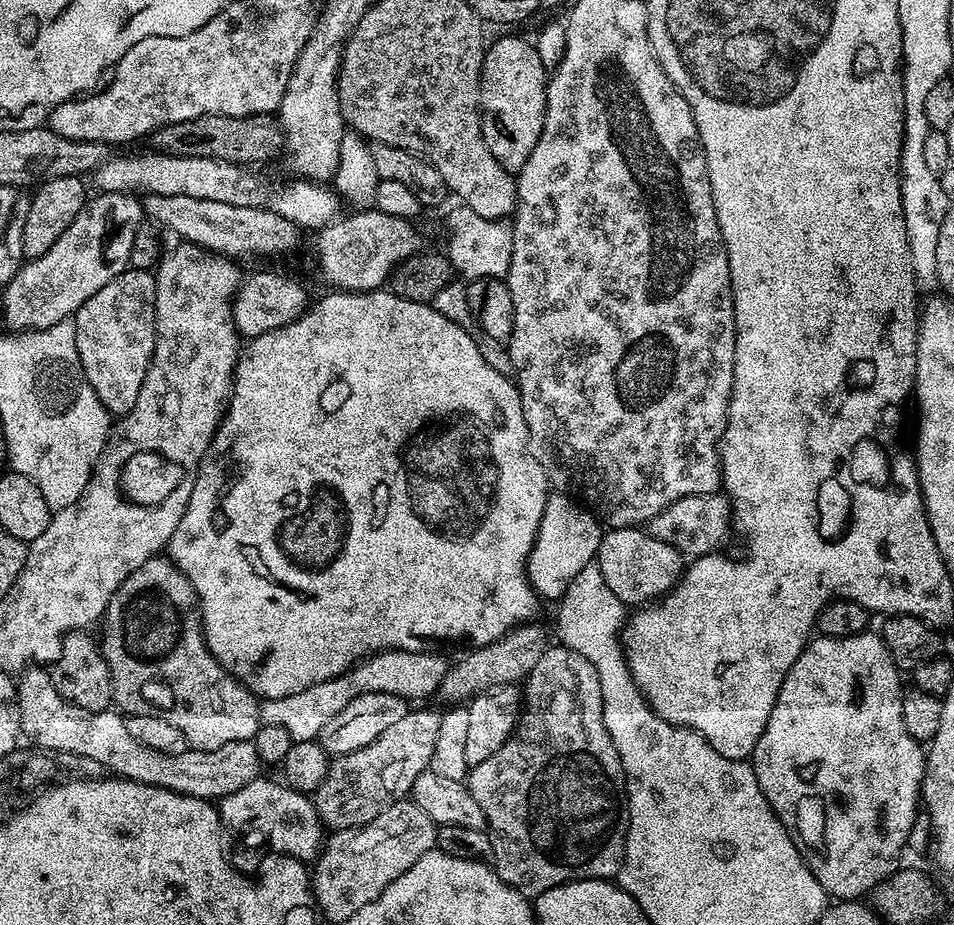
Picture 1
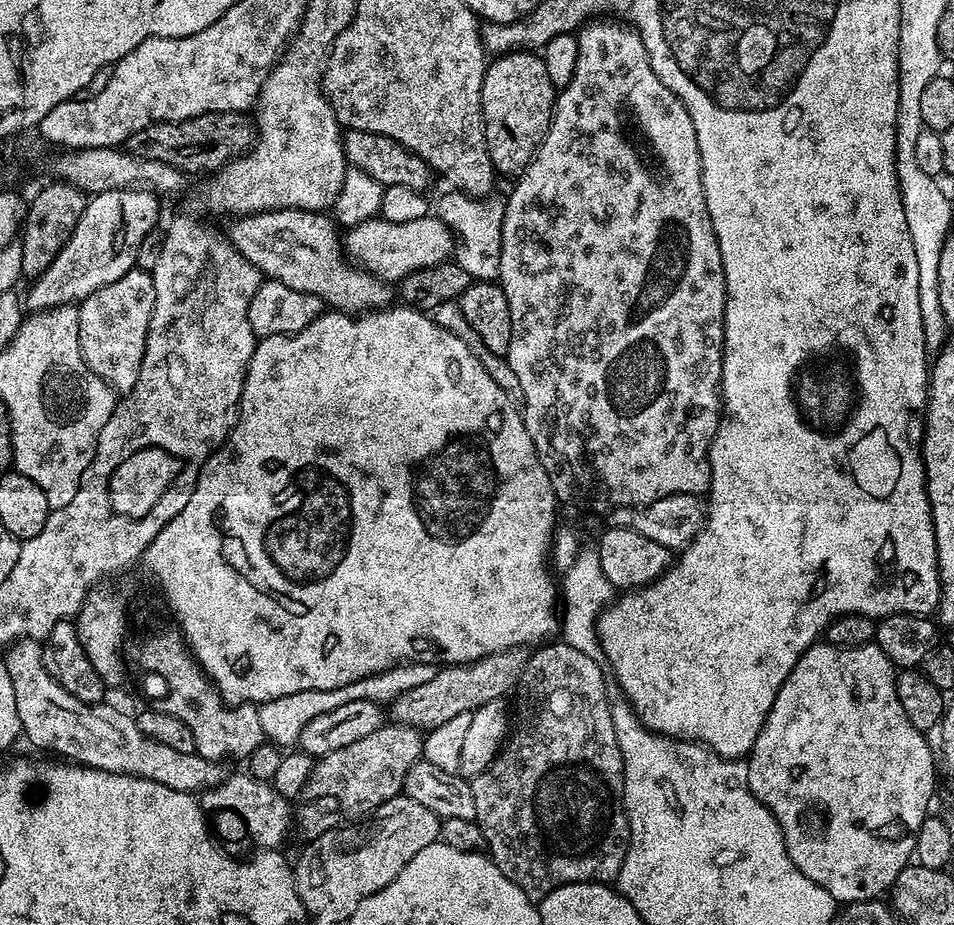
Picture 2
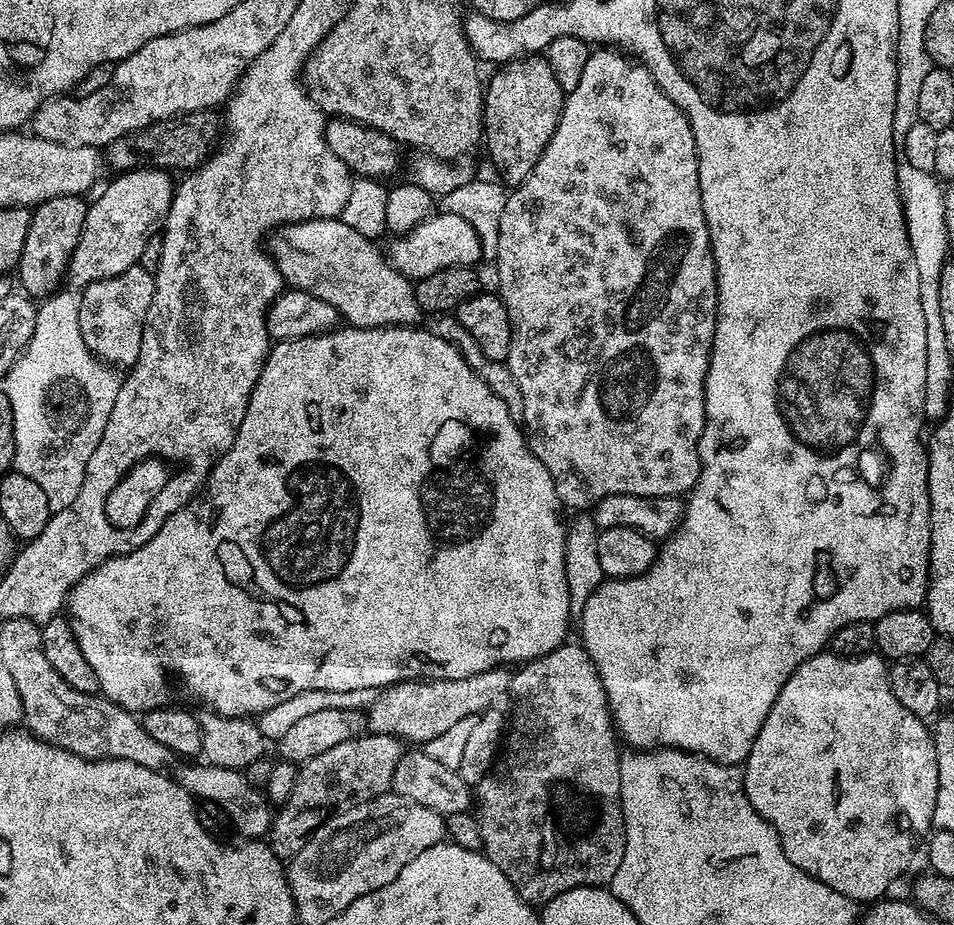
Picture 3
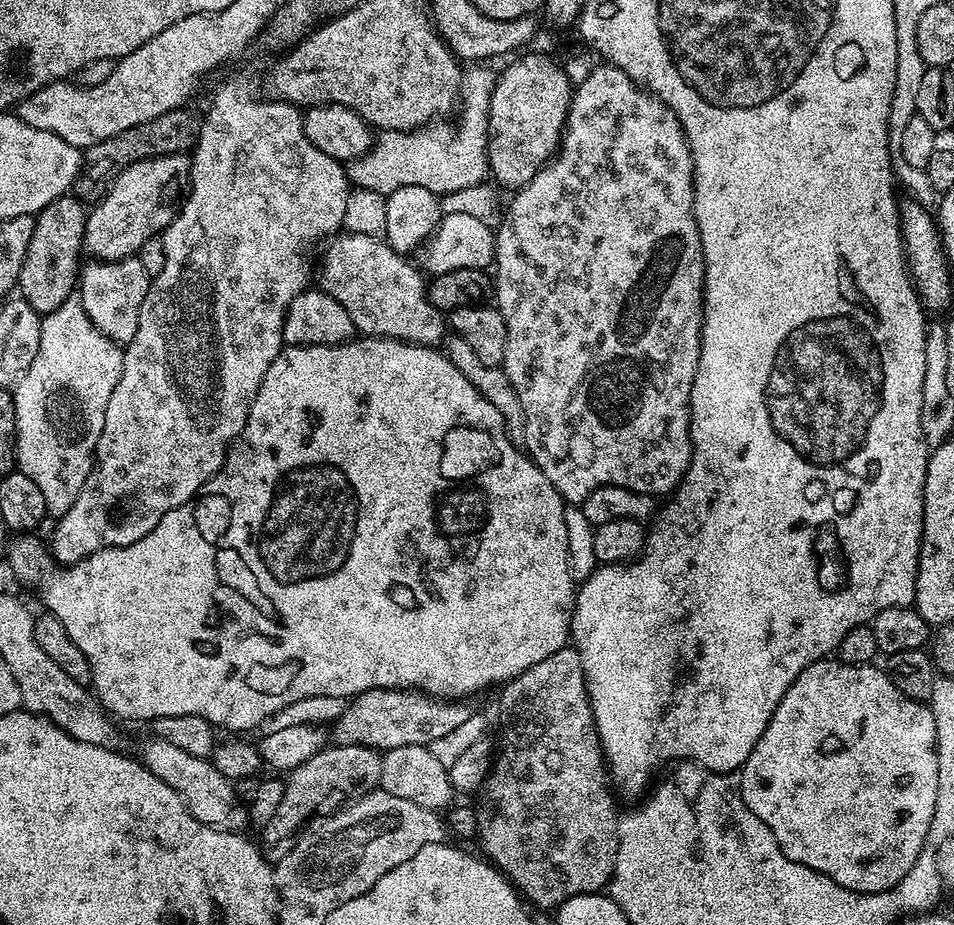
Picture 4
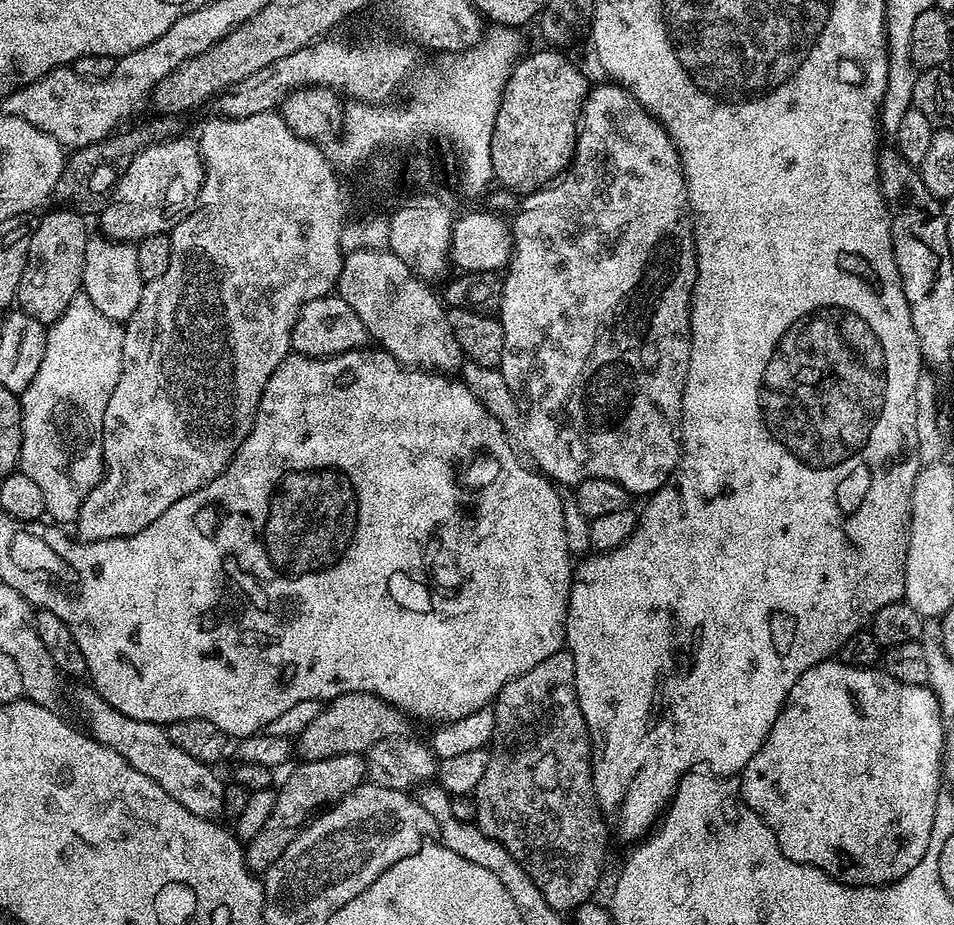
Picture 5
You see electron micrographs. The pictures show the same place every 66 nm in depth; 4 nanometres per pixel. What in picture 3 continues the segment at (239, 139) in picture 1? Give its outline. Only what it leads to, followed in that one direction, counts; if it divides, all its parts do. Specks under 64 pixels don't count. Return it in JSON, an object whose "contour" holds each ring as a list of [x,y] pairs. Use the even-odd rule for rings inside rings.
{"contour":[[[215,111],[184,112],[180,116],[172,116],[169,120],[156,120],[150,126],[142,126],[130,134],[122,134],[122,138],[114,138],[114,142],[106,145],[106,160],[107,163],[109,160],[116,170],[199,168],[213,151],[217,143],[216,131],[221,131],[221,128],[221,117]]]}

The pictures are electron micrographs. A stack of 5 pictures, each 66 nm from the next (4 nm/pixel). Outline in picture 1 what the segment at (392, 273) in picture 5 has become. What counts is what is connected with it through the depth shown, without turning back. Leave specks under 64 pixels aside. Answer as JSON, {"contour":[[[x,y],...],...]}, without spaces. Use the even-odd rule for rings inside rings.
{"contour":[[[149,194],[143,197],[142,203],[145,217],[149,221],[157,220],[152,222],[161,229],[169,228],[170,231],[180,235],[181,241],[227,258],[280,256],[300,244],[301,227],[280,217],[268,207],[232,206],[224,202],[206,202],[206,198]]]}

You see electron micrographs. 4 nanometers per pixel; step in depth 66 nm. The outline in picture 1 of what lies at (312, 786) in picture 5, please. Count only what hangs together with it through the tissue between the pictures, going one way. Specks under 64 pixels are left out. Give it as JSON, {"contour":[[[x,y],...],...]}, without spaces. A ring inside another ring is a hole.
{"contour":[[[424,706],[413,707],[400,722],[395,723],[390,730],[386,730],[368,746],[347,753],[345,756],[335,757],[329,763],[326,778],[314,793],[316,812],[325,829],[345,832],[347,828],[361,828],[363,824],[370,823],[374,818],[378,818],[378,814],[382,814],[382,810],[405,799],[411,793],[418,776],[429,771],[442,716],[439,711],[436,713],[432,708],[420,707]]]}

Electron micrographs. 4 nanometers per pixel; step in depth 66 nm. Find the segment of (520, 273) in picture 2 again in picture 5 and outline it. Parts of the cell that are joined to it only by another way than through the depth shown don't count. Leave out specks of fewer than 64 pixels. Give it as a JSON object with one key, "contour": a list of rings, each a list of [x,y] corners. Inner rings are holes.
{"contour":[[[611,82],[603,83],[589,91],[579,110],[576,148],[572,151],[572,162],[562,178],[527,193],[519,201],[518,211],[511,217],[512,257],[508,259],[502,276],[498,309],[498,319],[504,331],[499,369],[524,418],[524,448],[532,455],[531,463],[543,475],[560,486],[575,486],[586,478],[606,478],[610,482],[618,482],[618,486],[622,486],[633,497],[644,498],[657,492],[672,477],[672,471],[680,461],[678,429],[684,383],[690,370],[690,310],[692,284],[696,281],[696,243],[692,237],[684,171],[678,150],[668,137],[667,130],[625,88]]]}

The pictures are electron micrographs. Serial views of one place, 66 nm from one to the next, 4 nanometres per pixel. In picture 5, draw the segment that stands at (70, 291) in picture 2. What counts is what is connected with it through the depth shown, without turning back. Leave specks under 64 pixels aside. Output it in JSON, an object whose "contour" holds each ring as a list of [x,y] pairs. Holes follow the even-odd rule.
{"contour":[[[181,134],[171,140],[164,140],[160,144],[152,144],[146,150],[142,150],[142,154],[138,154],[134,158],[134,162],[130,162],[130,166],[126,166],[126,170],[120,173],[120,180],[116,183],[116,187],[112,189],[108,203],[104,205],[102,211],[99,213],[98,219],[100,219],[99,231],[103,233],[107,239],[113,242],[139,242],[145,240],[148,236],[162,236],[171,233],[173,228],[178,225],[188,217],[188,213],[196,207],[200,199],[200,187],[204,181],[204,160],[200,156],[200,146],[195,139],[187,140],[187,135]]]}

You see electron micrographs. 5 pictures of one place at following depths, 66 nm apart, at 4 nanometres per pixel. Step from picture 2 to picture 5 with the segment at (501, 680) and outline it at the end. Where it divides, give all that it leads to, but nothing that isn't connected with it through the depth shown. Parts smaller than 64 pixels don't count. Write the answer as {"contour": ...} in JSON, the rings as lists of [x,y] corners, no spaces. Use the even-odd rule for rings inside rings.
{"contour":[[[347,692],[327,701],[321,707],[318,718],[298,733],[294,752],[296,756],[300,755],[301,761],[334,758],[338,754],[364,754],[376,742],[405,735],[409,731],[408,723],[410,720],[405,713],[385,700],[379,700],[374,694]]]}

